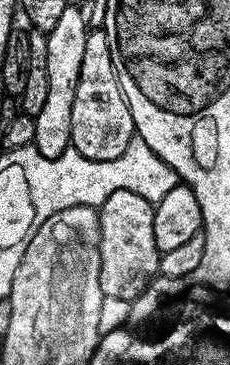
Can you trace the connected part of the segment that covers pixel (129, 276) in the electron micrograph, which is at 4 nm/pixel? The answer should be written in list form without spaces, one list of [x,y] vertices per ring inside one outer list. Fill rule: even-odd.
[[[114,191],[98,207],[100,214],[100,282],[104,296],[133,302],[146,287],[157,280],[160,272],[160,252],[154,243],[154,205],[134,191]]]

